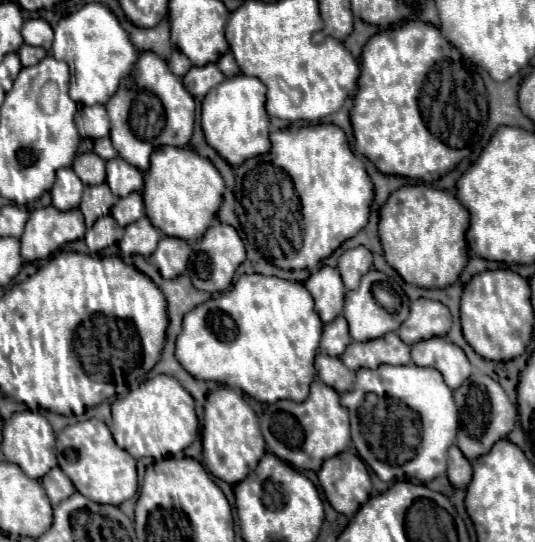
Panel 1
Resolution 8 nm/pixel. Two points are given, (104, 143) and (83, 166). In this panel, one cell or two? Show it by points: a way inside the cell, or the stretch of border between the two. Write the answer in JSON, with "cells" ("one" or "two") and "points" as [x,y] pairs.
{"cells":"two","points":[[91,149],[98,156],[100,156],[102,160],[106,161]]}

